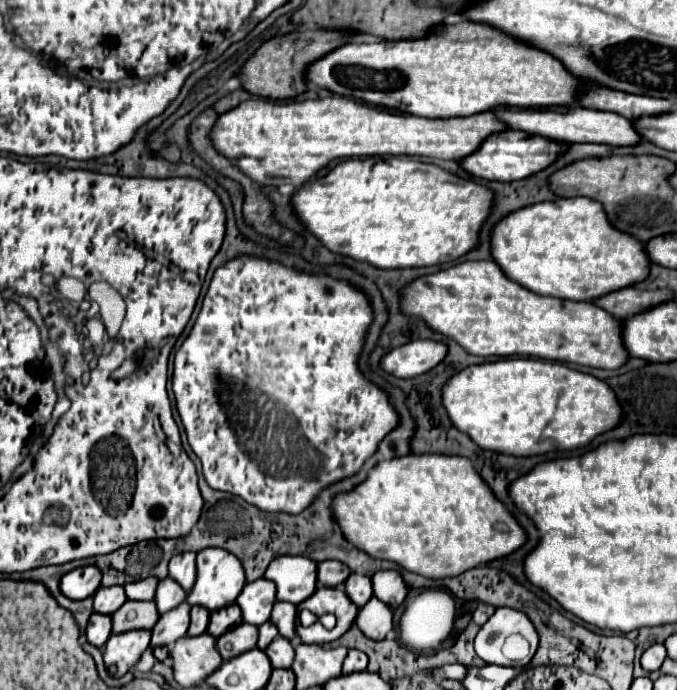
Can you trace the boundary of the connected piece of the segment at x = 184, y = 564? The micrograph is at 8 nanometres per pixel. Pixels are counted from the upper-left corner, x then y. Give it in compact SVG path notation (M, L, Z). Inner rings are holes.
M183 552L177 554L171 562L169 562L169 576L185 590L191 592L191 586L195 584L197 578L197 568L195 568L195 552Z

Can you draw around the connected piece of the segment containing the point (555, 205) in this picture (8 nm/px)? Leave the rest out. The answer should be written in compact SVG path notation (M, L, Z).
M559 198L555 202L533 204L509 214L493 230L491 254L511 280L523 284L531 292L575 302L591 302L595 296L603 296L603 292L643 282L651 268L651 260L647 260L647 252L643 252L643 244L631 240L627 232L611 228L611 222L603 212L603 204L591 198Z

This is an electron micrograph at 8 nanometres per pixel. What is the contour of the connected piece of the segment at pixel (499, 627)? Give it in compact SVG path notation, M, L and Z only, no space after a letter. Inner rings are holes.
M497 608L497 612L481 626L477 638L475 638L475 652L485 664L495 666L511 666L511 668L523 668L531 662L539 648L539 634L535 632L535 626L531 624L529 616L525 612L513 610L513 608ZM513 636L521 636L529 642L529 650L525 658L513 660L507 650L507 642Z

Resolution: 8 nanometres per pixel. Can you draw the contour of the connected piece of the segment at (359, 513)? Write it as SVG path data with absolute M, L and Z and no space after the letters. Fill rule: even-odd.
M409 454L377 464L369 478L353 492L339 496L333 502L333 512L345 538L369 556L391 560L409 572L427 578L459 576L479 564L505 558L527 542L527 532L497 500L493 490L473 470L473 464L463 456L445 454Z

